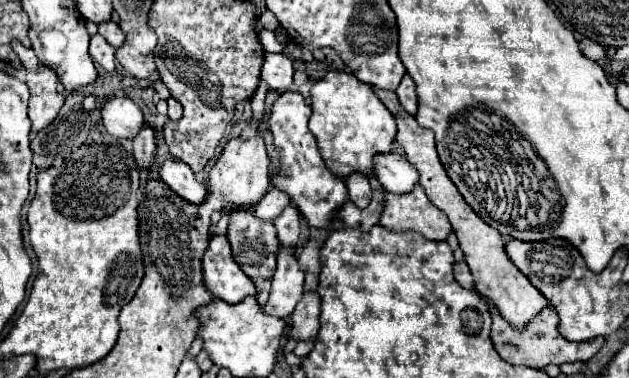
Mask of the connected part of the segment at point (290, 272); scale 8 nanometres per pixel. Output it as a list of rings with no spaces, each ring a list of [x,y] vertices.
[[[280,248],[276,260],[276,272],[272,278],[270,300],[262,308],[264,314],[288,320],[288,316],[294,312],[296,304],[302,298],[304,292],[302,282],[304,282],[304,270],[298,264],[296,254],[290,254],[290,250]]]

